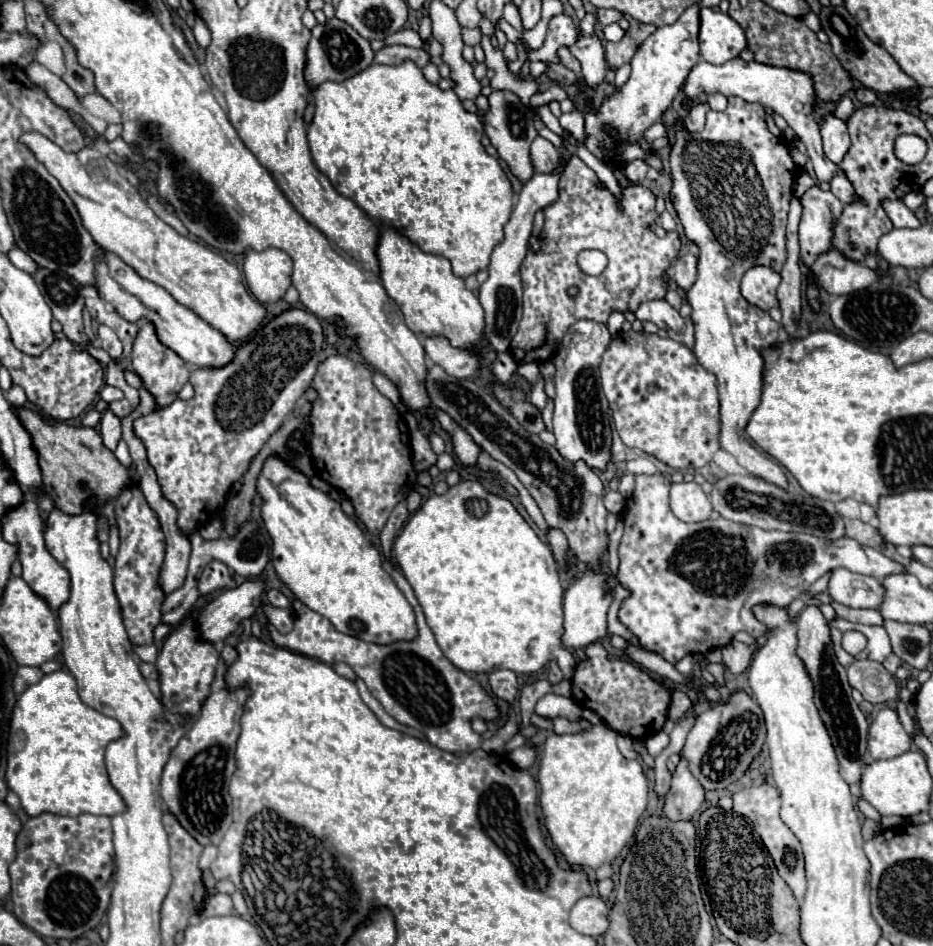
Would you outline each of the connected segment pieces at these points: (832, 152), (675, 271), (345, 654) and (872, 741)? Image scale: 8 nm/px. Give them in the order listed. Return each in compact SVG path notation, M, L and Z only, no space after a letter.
M827 115L825 123L821 125L821 137L823 137L823 151L825 155L833 161L833 163L841 163L845 153L849 151L849 133L847 133L847 125L833 117Z
M687 253L681 259L677 259L669 269L667 269L667 277L671 283L677 283L677 287L681 287L683 291L687 291L695 279L697 279L697 253Z
M395 567L391 571L393 581L403 591L411 607L417 615L419 637L413 641L397 641L391 645L375 645L361 641L359 637L351 637L333 629L333 625L319 613L307 609L299 599L293 601L295 609L295 627L291 633L283 635L275 627L269 627L273 643L279 647L291 649L295 653L319 659L319 661L343 661L347 663L357 677L365 681L371 695L383 705L383 709L397 719L399 723L417 729L425 735L429 743L449 753L471 753L481 747L481 737L471 729L471 719L493 719L497 717L497 707L493 699L481 689L481 685L467 677L461 669L457 669L435 643L433 631L425 623L423 611L413 595L411 585L403 577L403 573Z
M883 707L869 727L869 753L873 759L891 759L911 749L911 737L905 733L897 713Z

